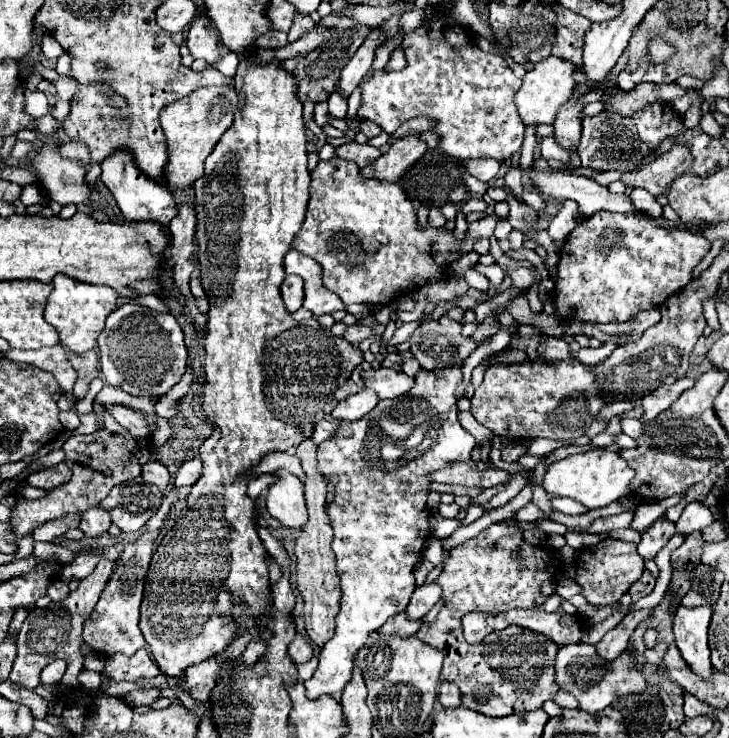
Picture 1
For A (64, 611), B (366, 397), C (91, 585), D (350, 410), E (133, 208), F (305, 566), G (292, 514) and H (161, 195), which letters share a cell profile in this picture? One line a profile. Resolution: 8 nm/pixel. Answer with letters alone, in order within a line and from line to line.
A C
B D
E H
F
G

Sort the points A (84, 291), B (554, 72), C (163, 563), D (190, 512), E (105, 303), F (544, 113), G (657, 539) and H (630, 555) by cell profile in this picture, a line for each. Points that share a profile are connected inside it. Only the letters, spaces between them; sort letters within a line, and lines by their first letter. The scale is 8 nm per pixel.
A E
B F
C D
G
H

